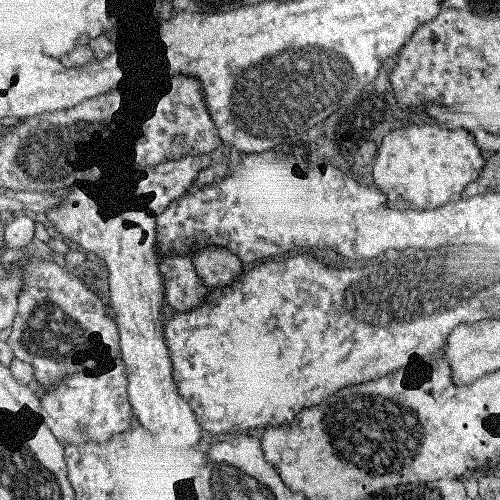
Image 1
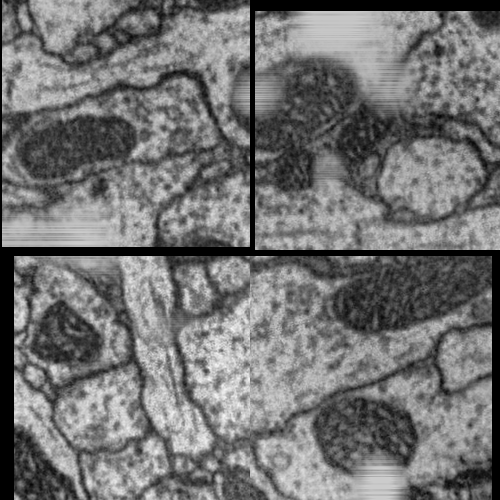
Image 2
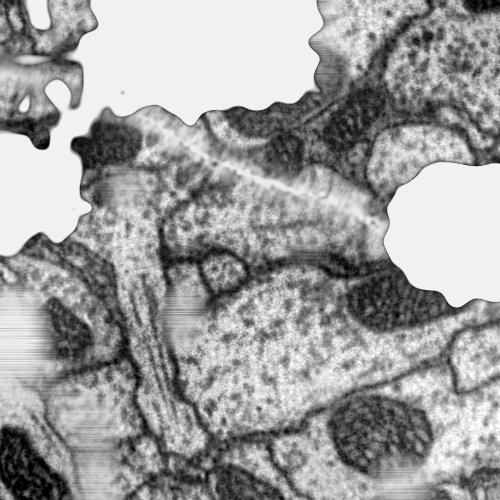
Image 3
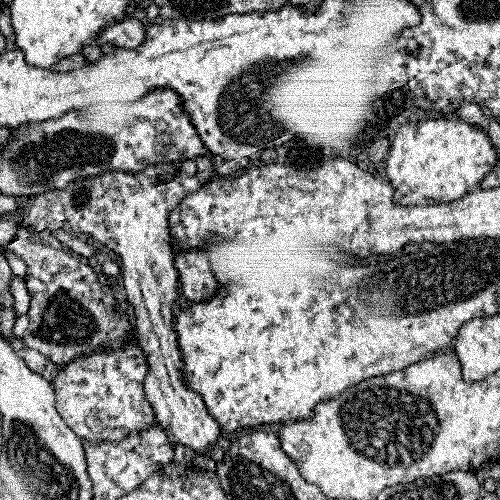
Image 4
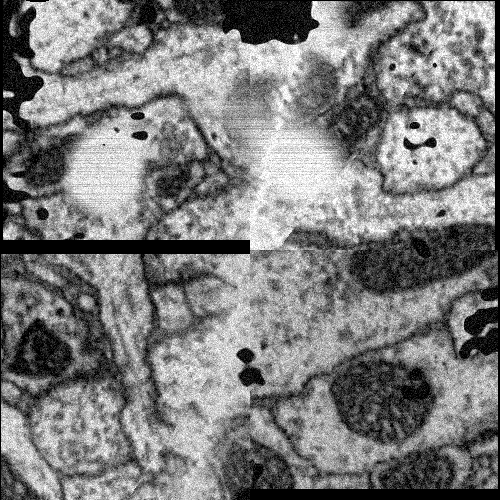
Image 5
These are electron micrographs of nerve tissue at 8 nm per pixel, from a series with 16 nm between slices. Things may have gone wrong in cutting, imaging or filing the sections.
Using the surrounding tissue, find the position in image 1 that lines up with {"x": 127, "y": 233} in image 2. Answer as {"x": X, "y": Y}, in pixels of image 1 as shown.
{"x": 125, "y": 236}

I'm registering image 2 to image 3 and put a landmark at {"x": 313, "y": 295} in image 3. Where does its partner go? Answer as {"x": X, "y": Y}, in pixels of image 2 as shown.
{"x": 298, "y": 296}

